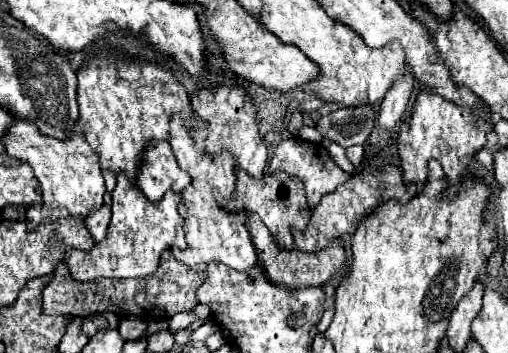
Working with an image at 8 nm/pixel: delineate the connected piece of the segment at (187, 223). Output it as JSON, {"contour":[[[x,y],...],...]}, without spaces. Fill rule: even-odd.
{"contour":[[[172,116],[170,120],[170,146],[178,158],[178,164],[188,170],[192,182],[186,186],[182,194],[182,204],[180,204],[180,216],[184,218],[184,232],[186,232],[186,242],[188,248],[181,250],[173,247],[174,257],[186,266],[192,268],[202,268],[202,264],[208,264],[212,260],[224,262],[226,266],[246,272],[248,266],[254,266],[258,256],[254,252],[254,244],[250,240],[250,232],[244,226],[246,214],[244,210],[240,212],[228,212],[218,206],[216,196],[232,196],[234,192],[234,159],[231,154],[222,149],[221,154],[210,156],[202,150],[196,148],[196,142],[188,134],[188,128],[180,120],[180,116]]]}

